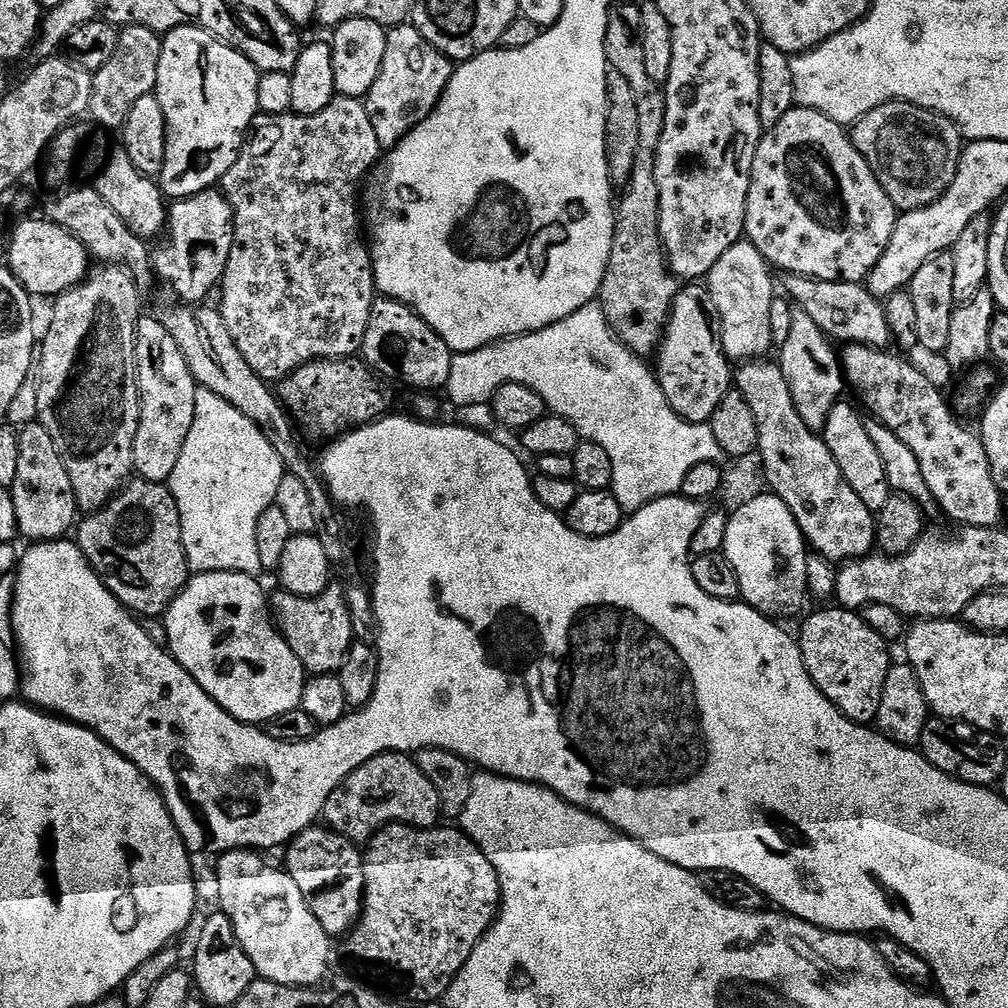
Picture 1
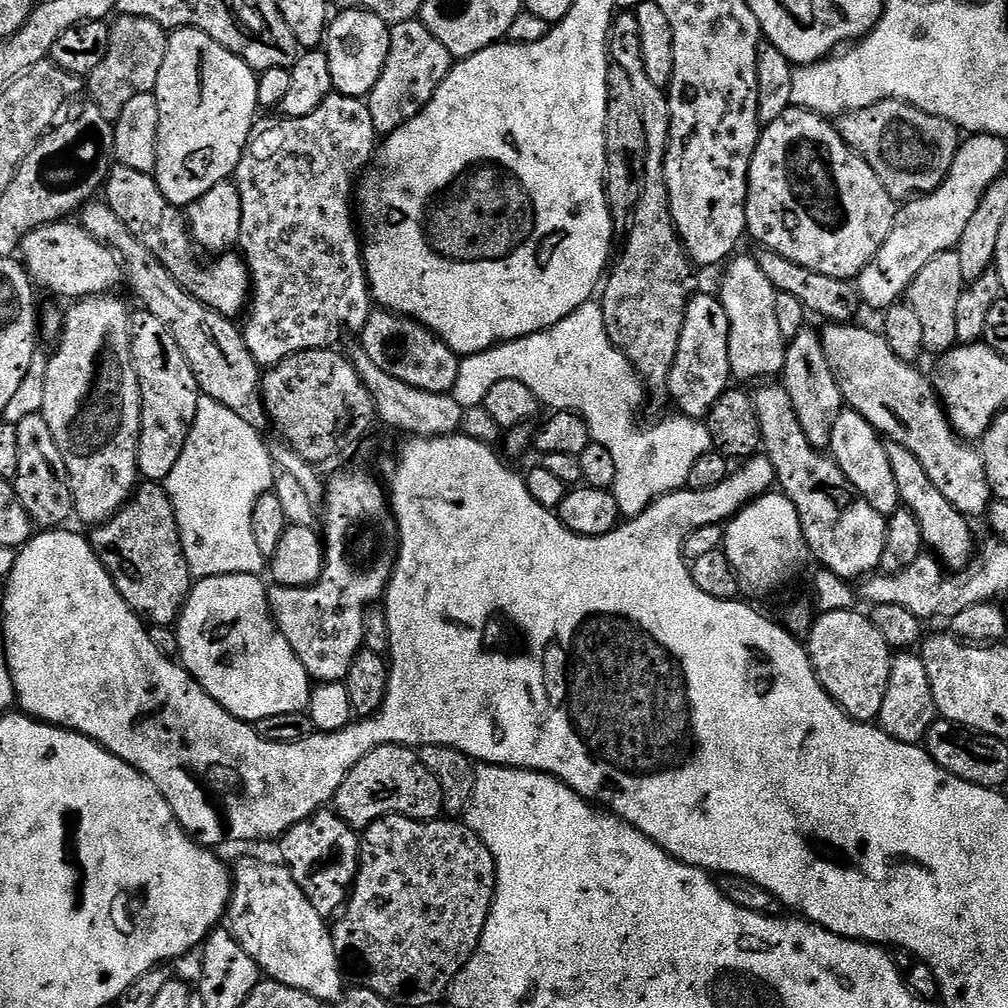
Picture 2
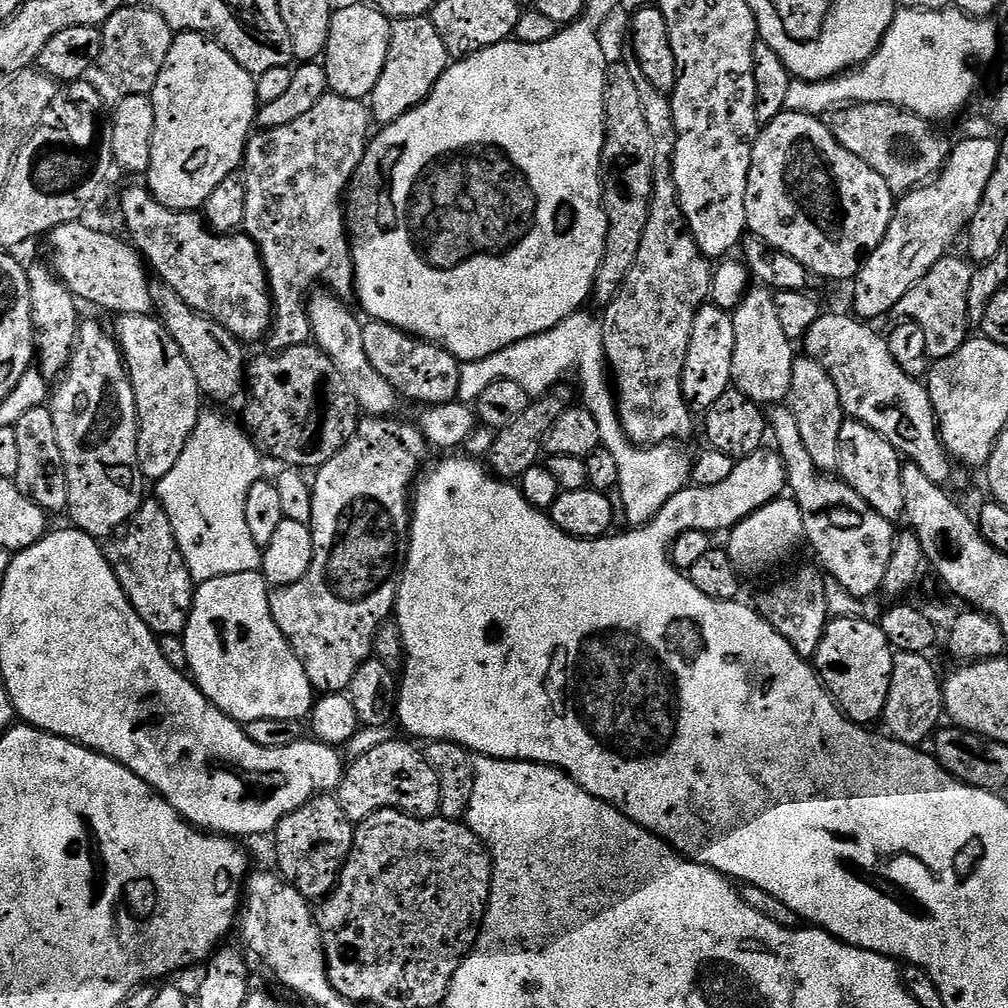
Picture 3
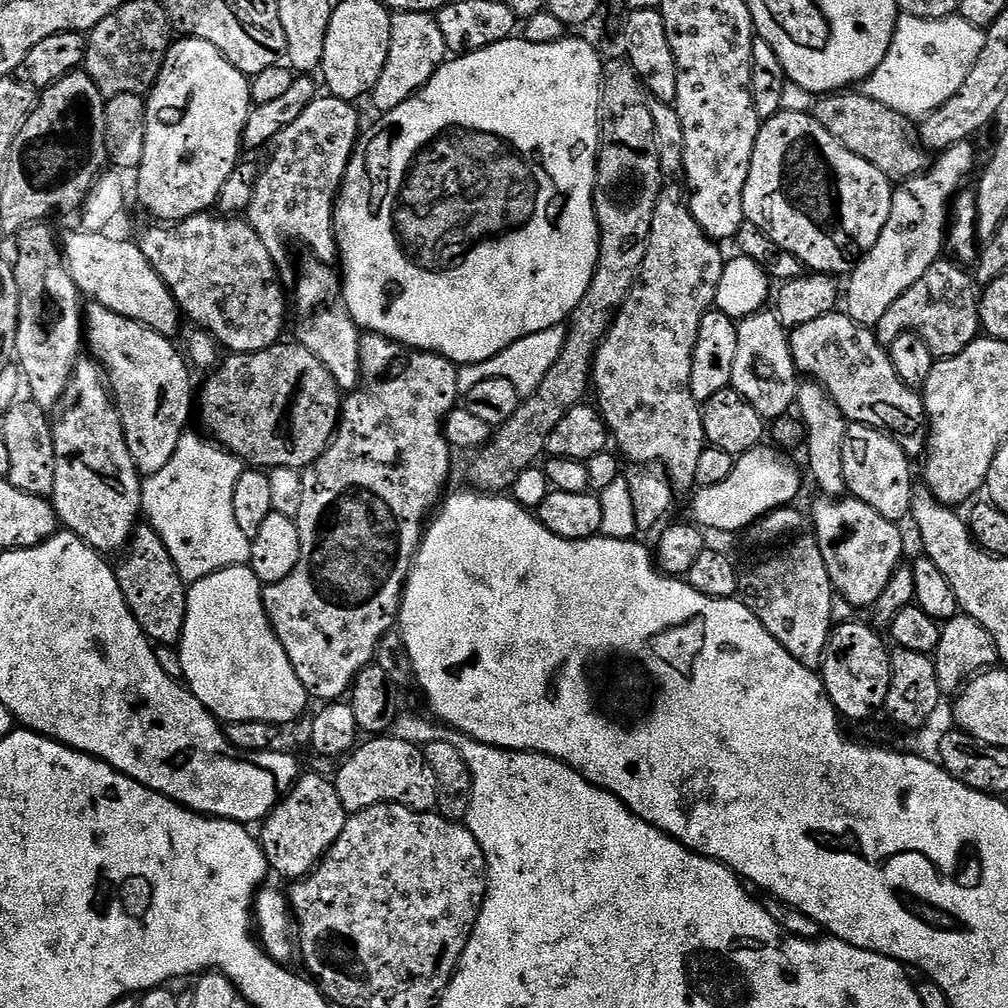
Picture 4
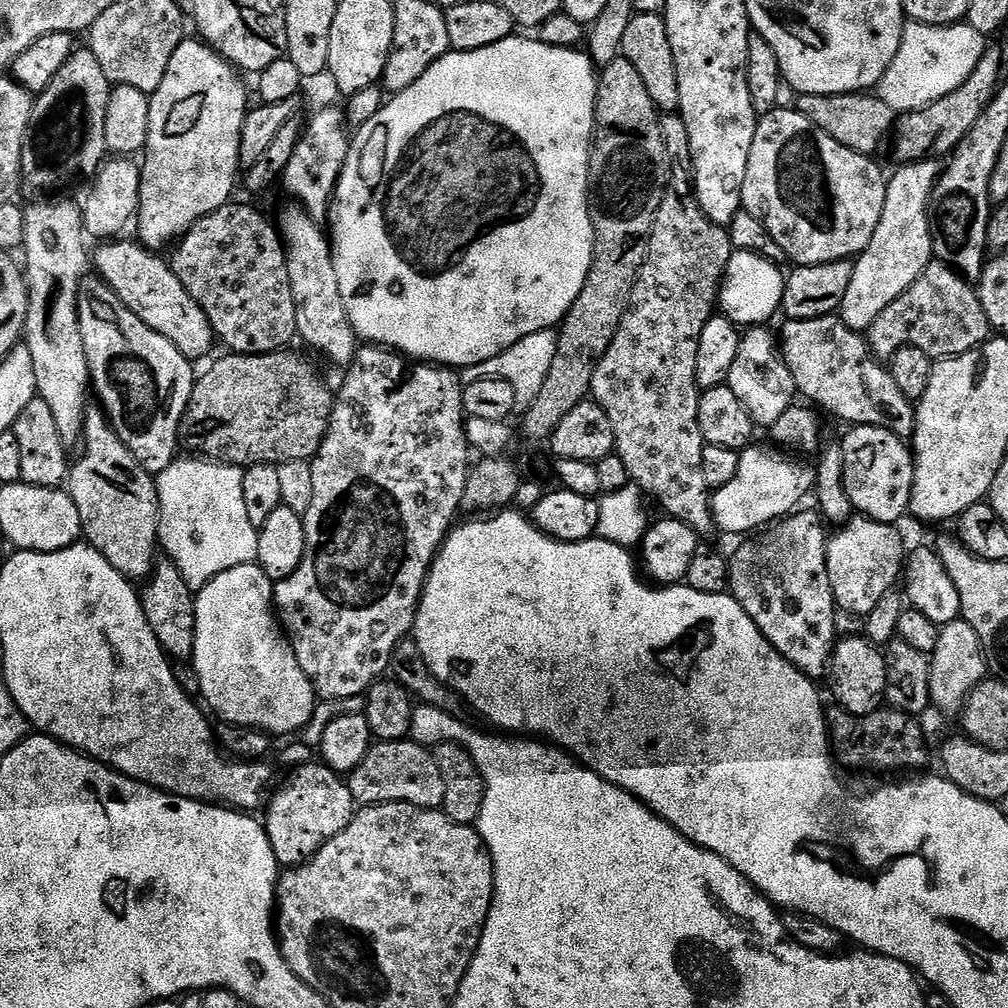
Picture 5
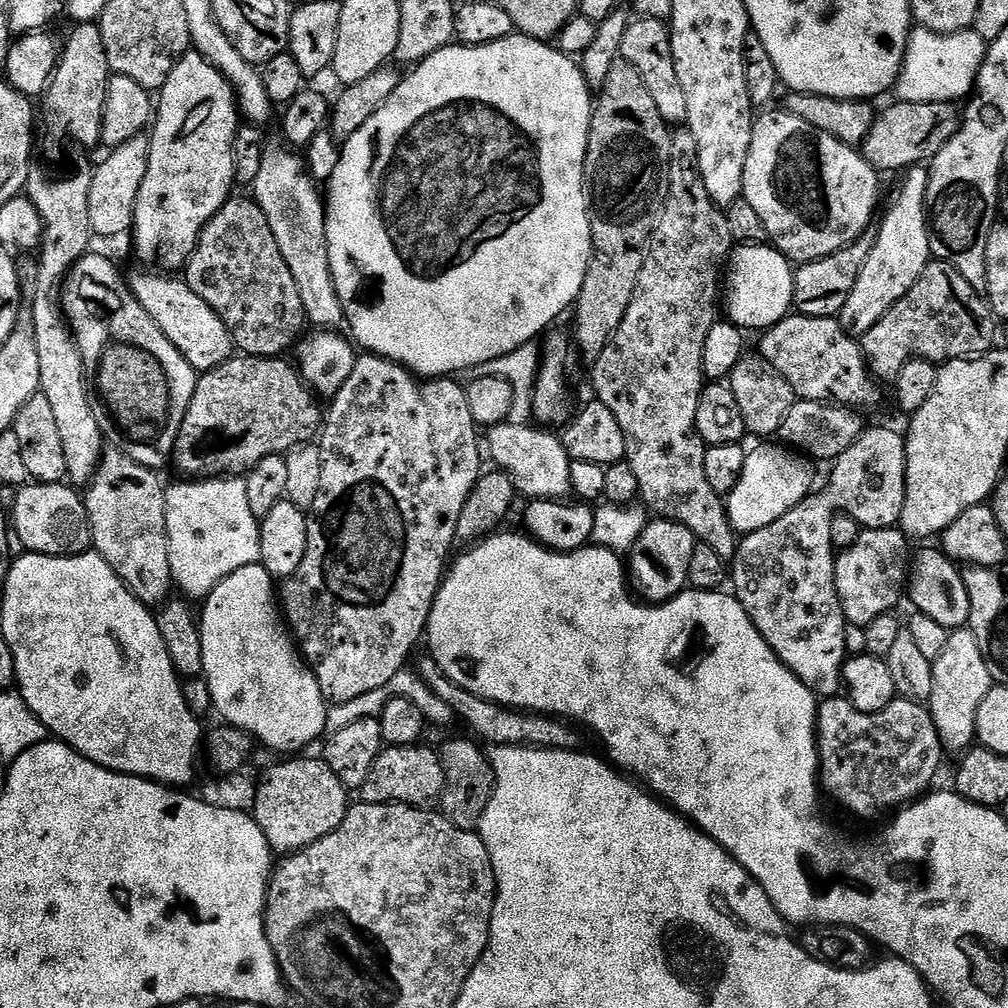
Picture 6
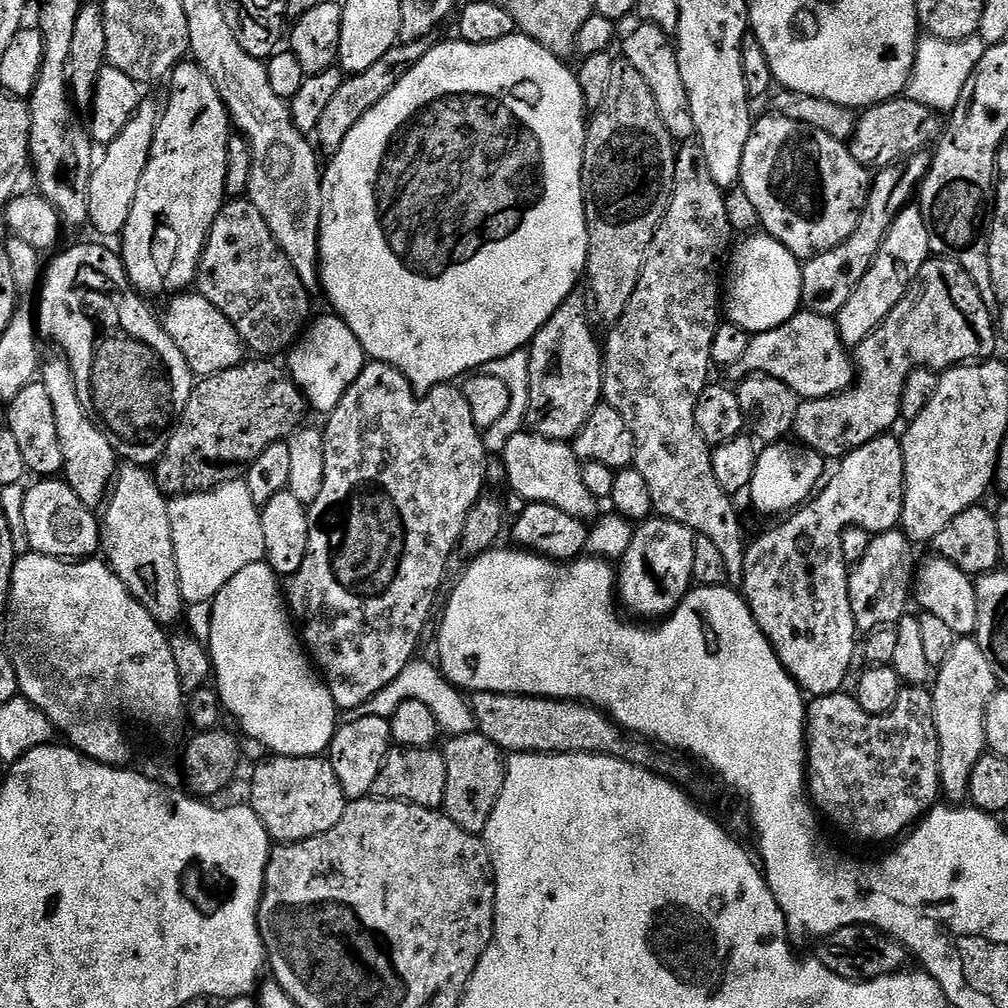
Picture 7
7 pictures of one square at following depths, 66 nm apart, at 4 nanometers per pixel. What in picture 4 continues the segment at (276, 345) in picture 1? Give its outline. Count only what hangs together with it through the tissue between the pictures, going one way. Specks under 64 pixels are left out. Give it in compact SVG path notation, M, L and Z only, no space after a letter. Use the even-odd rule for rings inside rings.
M320 94L299 118L294 118L276 136L270 145L272 157L268 165L259 173L255 181L255 192L250 207L250 220L261 233L281 232L288 240L297 240L317 252L317 257L335 257L338 252L336 243L336 202L340 188L344 184L344 175L350 166L352 156L361 143L360 116L356 113L357 105L351 100L343 100L331 94Z

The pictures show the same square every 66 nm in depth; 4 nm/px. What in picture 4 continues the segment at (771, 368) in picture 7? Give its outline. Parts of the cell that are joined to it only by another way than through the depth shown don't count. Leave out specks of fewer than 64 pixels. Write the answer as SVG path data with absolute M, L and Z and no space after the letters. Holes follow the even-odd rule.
M835 310L824 317L815 318L790 332L793 361L805 377L824 385L834 398L838 410L849 422L879 428L891 436L909 458L923 457L928 451L928 411L924 409L923 395L917 389L906 386L894 370L885 345L878 342L875 331L863 324L855 324L843 311Z

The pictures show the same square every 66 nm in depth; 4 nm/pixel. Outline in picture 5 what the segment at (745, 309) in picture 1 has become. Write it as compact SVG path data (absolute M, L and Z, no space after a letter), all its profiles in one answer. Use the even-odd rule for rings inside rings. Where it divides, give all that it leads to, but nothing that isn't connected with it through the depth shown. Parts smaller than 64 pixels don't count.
M752 326L741 335L738 355L726 381L760 428L771 428L786 410L793 407L794 398L798 396L793 375L777 348L777 339L768 330L764 326Z

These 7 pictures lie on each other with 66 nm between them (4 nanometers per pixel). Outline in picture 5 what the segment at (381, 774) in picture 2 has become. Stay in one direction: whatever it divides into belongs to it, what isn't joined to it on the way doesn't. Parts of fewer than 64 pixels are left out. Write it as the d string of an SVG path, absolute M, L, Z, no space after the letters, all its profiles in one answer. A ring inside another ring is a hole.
M410 738L373 743L366 758L362 758L346 783L353 801L360 806L398 802L440 810L446 798L446 782L435 755L425 745L415 744Z

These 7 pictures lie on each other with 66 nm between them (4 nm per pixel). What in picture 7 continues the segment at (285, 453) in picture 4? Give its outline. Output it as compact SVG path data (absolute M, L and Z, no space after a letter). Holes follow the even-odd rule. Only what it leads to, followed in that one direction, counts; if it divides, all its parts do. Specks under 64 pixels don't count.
M252 358L230 370L222 370L218 376L203 377L193 387L186 410L172 429L166 450L154 465L156 481L165 496L175 498L193 492L209 492L211 488L241 479L266 446L287 441L305 423L305 397L289 373L281 365L280 368L271 359Z

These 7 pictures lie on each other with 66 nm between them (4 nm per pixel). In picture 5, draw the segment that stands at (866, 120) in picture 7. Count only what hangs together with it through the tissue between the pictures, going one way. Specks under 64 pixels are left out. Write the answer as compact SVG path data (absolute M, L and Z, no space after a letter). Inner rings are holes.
M985 47L982 58L976 64L976 69L966 78L958 90L946 94L946 98L938 98L925 108L903 113L894 125L890 136L890 148L896 151L896 156L904 164L916 164L919 160L934 160L947 157L955 152L956 147L970 134L970 126L978 122L978 114L986 110L986 106L994 98L996 89L1000 87L1004 72L1004 52L1000 48Z

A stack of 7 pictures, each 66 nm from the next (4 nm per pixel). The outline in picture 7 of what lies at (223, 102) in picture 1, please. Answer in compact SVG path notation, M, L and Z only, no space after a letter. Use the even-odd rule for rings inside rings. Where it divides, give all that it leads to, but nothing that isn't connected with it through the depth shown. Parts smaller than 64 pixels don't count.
M195 62L177 64L171 73L171 80L172 93L168 96L168 109L165 112L163 109L159 117L148 155L148 165L142 174L142 182L138 182L138 194L134 194L134 206L122 233L122 259L124 268L128 271L128 281L137 292L148 298L180 294L195 285L196 271L212 229L212 219L220 211L226 196L224 183L230 135L226 106L214 82L210 82L210 78Z

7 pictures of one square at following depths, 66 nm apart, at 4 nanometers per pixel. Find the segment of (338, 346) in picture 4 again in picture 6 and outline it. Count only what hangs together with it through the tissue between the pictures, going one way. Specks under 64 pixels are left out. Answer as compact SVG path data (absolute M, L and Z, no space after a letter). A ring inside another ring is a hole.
M265 147L258 178L250 185L251 195L256 204L266 214L270 230L274 230L274 242L294 274L298 294L302 298L304 314L309 325L320 330L332 330L345 323L342 302L336 293L334 280L330 274L330 258L326 242L326 204L317 183L312 179L305 161L300 160L295 151L284 148Z

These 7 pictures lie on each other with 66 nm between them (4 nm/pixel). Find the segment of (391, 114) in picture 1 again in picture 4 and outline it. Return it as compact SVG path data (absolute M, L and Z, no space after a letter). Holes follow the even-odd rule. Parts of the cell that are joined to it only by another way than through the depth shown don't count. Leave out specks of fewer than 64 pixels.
M398 12L390 26L390 54L386 54L386 66L382 78L372 87L370 101L380 114L402 106L402 102L419 92L426 82L449 59L446 38L442 38L440 21L431 12Z

